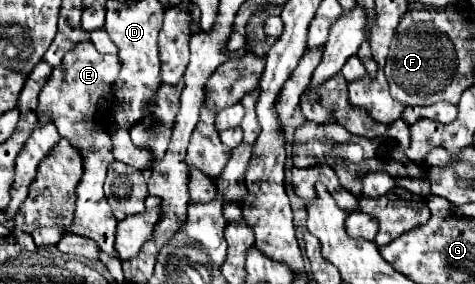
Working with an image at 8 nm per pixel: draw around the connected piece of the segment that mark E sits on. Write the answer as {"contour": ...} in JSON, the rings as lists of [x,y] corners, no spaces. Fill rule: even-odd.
{"contour":[[[82,42],[66,52],[62,64],[52,70],[48,82],[40,90],[38,104],[38,122],[54,122],[58,134],[66,138],[74,148],[82,154],[84,174],[80,184],[76,186],[76,214],[70,226],[72,234],[86,236],[96,240],[98,248],[110,256],[116,256],[114,250],[114,234],[118,220],[114,218],[110,204],[104,196],[102,184],[106,178],[106,168],[114,160],[112,158],[112,142],[108,132],[104,130],[104,106],[110,94],[110,86],[120,72],[120,62],[116,56],[100,54],[92,42]]]}

